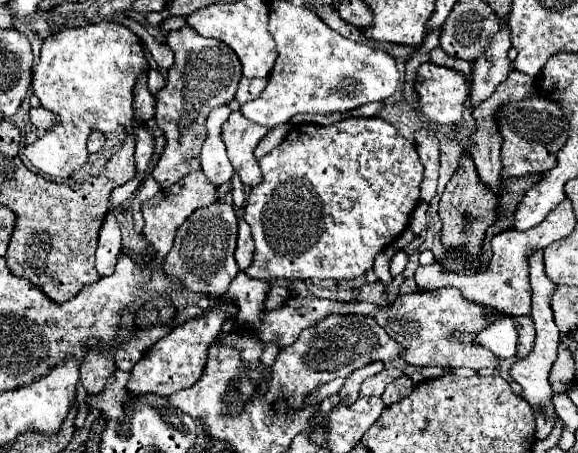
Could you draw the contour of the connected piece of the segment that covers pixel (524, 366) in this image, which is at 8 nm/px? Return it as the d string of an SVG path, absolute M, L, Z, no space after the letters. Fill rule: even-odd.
M532 251L528 255L528 265L530 265L530 285L532 285L532 319L534 319L534 325L536 325L536 343L534 343L534 349L528 357L520 359L518 363L512 365L510 369L510 375L516 383L522 385L524 389L524 399L534 405L534 407L542 407L542 413L546 417L552 417L556 419L556 413L554 413L554 405L552 405L552 387L548 383L548 373L552 369L552 363L556 361L556 347L558 347L558 327L554 323L554 317L552 317L552 309L550 309L550 299L556 291L556 285L546 277L544 273L544 263L542 263L542 251Z

